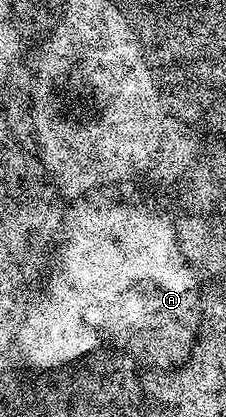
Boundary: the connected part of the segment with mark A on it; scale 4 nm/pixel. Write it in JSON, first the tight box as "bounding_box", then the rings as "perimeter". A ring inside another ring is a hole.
{"bounding_box":[16,182,203,374],"perimeter":[[[126,182],[99,186],[95,190],[87,190],[87,194],[83,194],[82,197],[75,197],[66,203],[59,239],[56,241],[55,251],[52,253],[51,263],[47,268],[47,275],[40,287],[36,289],[35,295],[30,299],[29,309],[23,318],[23,326],[19,326],[17,335],[16,351],[21,351],[22,358],[31,367],[49,374],[54,370],[76,365],[91,353],[102,350],[127,352],[142,365],[150,364],[153,370],[172,370],[180,368],[182,364],[189,361],[189,355],[192,354],[193,347],[197,345],[197,336],[201,332],[203,295],[201,296],[201,280],[197,277],[198,269],[189,264],[187,258],[183,258],[183,253],[179,250],[179,241],[175,238],[175,226],[173,225],[174,217],[160,212],[156,202],[148,200],[144,190],[136,188],[135,185],[136,183]]]}

